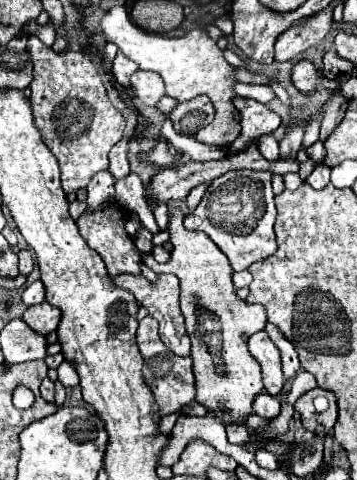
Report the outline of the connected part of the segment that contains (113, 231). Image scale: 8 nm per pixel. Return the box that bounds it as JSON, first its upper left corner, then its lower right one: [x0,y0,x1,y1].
[78,203,140,277]

